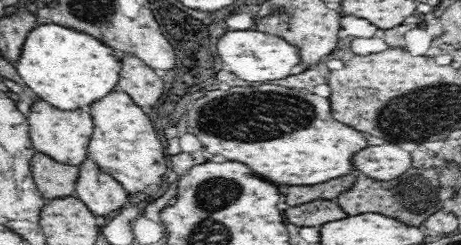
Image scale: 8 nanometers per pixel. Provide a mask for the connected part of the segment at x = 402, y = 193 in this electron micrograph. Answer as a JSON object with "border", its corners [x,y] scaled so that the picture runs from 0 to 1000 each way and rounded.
{"border":[[[894,678],[870,718],[839,743],[818,743],[818,735],[805,735],[792,710],[783,710],[783,718],[774,718],[766,767],[757,767],[744,792],[735,792],[731,833],[757,882],[792,873],[796,857],[805,857],[805,865],[839,873],[839,882],[848,882],[848,890],[857,890],[857,898],[874,914],[909,927],[928,878],[941,865],[944,853],[954,849],[950,767],[935,755],[928,731],[911,710],[918,698],[920,690]]]}

